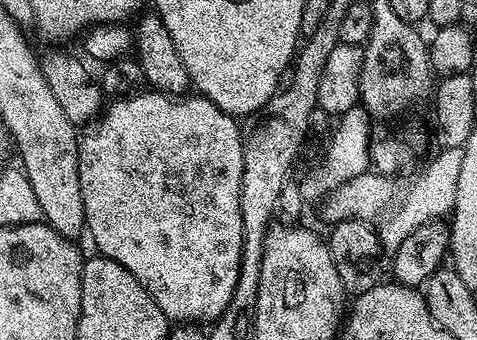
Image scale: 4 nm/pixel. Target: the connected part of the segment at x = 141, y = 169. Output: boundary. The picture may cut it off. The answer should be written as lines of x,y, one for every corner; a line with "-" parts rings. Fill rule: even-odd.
135,92
130,96
120,96
110,103
100,113
94,122
90,123
82,131
79,140
79,179
81,180
81,200
85,204
85,227
86,233
91,233
91,238
95,241
95,246
100,255
109,260
117,260
117,264
121,264
121,268
125,268
135,279
143,285
149,292
149,296
153,296
153,300
157,304
157,308
161,308
161,312
165,312
165,316
175,324
206,324
214,323
225,312
225,308
229,304
229,300
233,300
233,292
237,288
237,272
241,268
241,248
243,247
243,225
241,224
241,176
243,175
243,131
240,123
236,121
230,114
226,114
221,108
217,108
217,104
213,104
209,99
202,96
172,96
169,94
160,94
158,92

